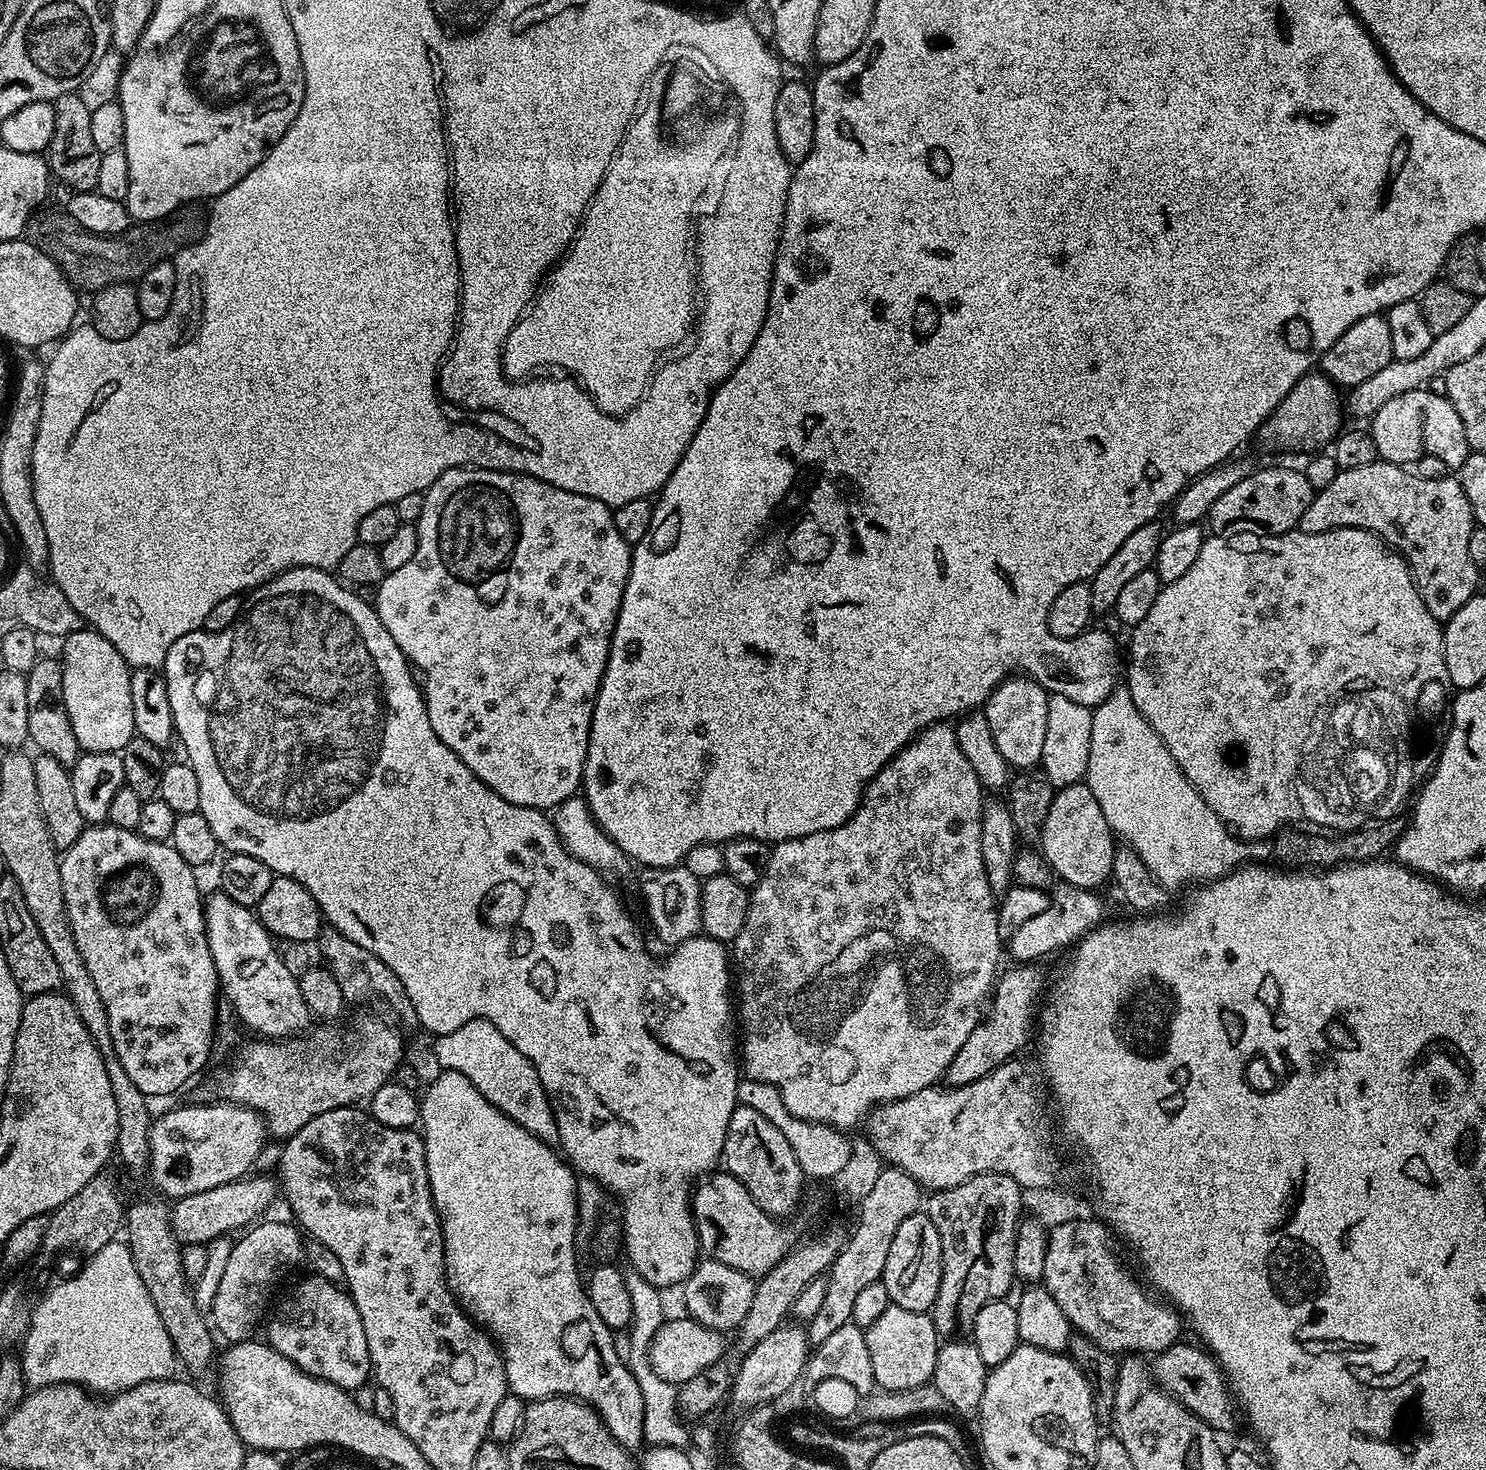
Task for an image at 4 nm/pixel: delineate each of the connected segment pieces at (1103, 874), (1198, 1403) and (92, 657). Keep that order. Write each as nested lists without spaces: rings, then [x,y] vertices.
[[[1079,782],[1055,789],[1049,813],[1041,828],[1038,848],[1061,881],[1091,890],[1099,889],[1099,884],[1107,885],[1117,847],[1112,828],[1106,822],[1106,814],[1102,814],[1102,806],[1098,806],[1098,798],[1090,794],[1087,783]]]
[[[1177,1342],[1165,1352],[1155,1353],[1150,1364],[1150,1375],[1158,1387],[1173,1396],[1186,1410],[1190,1410],[1202,1422],[1209,1424],[1217,1433],[1228,1432],[1238,1420],[1238,1408],[1230,1391],[1230,1385],[1220,1363],[1211,1352],[1195,1343]]]
[[[87,626],[63,637],[64,656],[60,660],[62,670],[62,698],[66,702],[66,714],[70,714],[70,726],[74,726],[74,738],[78,738],[84,752],[123,752],[126,742],[136,735],[134,706],[130,702],[130,678],[128,663],[102,638],[95,628]]]

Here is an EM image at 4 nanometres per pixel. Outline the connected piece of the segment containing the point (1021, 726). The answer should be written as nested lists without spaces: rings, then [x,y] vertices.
[[[1013,674],[1003,680],[983,704],[984,717],[986,722],[990,722],[990,734],[994,734],[994,742],[1002,758],[1006,758],[1009,769],[1032,770],[1041,763],[1049,697],[1037,680],[1030,680],[1023,674]]]

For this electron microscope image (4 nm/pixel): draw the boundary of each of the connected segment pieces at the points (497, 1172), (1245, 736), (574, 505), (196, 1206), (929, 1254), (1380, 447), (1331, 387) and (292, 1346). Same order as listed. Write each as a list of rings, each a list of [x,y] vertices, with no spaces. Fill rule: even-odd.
[[[447,1070],[439,1073],[441,1076],[429,1086],[425,1087],[422,1092],[422,1099],[420,1100],[420,1119],[418,1121],[419,1127],[422,1129],[422,1135],[424,1138],[424,1153],[426,1154],[426,1170],[428,1171],[428,1177],[430,1178],[430,1190],[432,1191],[432,1201],[436,1204],[436,1212],[440,1215],[440,1228],[444,1231],[444,1265],[446,1266],[446,1274],[448,1275],[448,1285],[452,1291],[453,1296],[456,1297],[461,1308],[485,1329],[489,1336],[493,1340],[498,1342],[498,1347],[504,1358],[504,1369],[506,1370],[506,1378],[508,1379],[508,1387],[511,1395],[521,1396],[525,1402],[531,1402],[534,1400],[544,1400],[547,1396],[575,1396],[577,1400],[584,1401],[597,1412],[600,1416],[601,1422],[606,1426],[606,1430],[610,1430],[610,1434],[616,1439],[621,1446],[629,1450],[636,1450],[636,1447],[641,1447],[644,1444],[644,1431],[642,1430],[642,1418],[644,1417],[644,1407],[642,1406],[642,1390],[638,1386],[638,1382],[634,1378],[631,1368],[628,1367],[625,1357],[619,1356],[616,1353],[616,1344],[612,1341],[614,1336],[613,1329],[608,1328],[598,1318],[598,1310],[594,1310],[594,1306],[590,1302],[588,1297],[588,1290],[585,1281],[580,1280],[580,1264],[576,1261],[576,1240],[578,1241],[578,1217],[576,1215],[576,1185],[578,1183],[578,1176],[575,1171],[561,1157],[558,1155],[557,1149],[553,1145],[542,1142],[536,1135],[530,1130],[526,1130],[522,1126],[518,1126],[518,1122],[514,1122],[514,1118],[510,1118],[506,1114],[502,1114],[502,1110],[498,1110],[498,1106],[494,1106],[488,1101],[479,1090],[474,1086],[474,1082],[470,1082],[470,1078],[466,1078],[462,1074],[457,1072],[449,1072]]]
[[[1335,528],[1322,534],[1310,534],[1299,530],[1279,534],[1261,534],[1256,530],[1237,532],[1240,532],[1237,536],[1209,535],[1204,541],[1202,551],[1198,554],[1194,566],[1190,566],[1190,570],[1186,570],[1186,574],[1182,574],[1182,578],[1178,578],[1178,582],[1163,585],[1150,614],[1146,614],[1146,618],[1131,629],[1132,665],[1129,668],[1127,665],[1126,668],[1126,676],[1128,672],[1126,686],[1130,690],[1130,698],[1134,698],[1134,706],[1138,706],[1142,718],[1146,718],[1146,722],[1150,722],[1150,726],[1162,738],[1166,750],[1170,750],[1170,754],[1174,754],[1174,762],[1178,762],[1182,774],[1186,774],[1186,778],[1196,787],[1198,794],[1202,794],[1206,806],[1210,806],[1210,810],[1214,810],[1214,814],[1218,814],[1218,818],[1223,820],[1229,829],[1245,842],[1264,842],[1267,836],[1268,839],[1275,837],[1281,828],[1296,824],[1296,796],[1292,796],[1292,792],[1264,792],[1264,766],[1274,760],[1278,762],[1278,766],[1270,766],[1272,770],[1274,768],[1286,770],[1284,764],[1288,764],[1288,760],[1292,760],[1292,764],[1296,764],[1301,741],[1304,742],[1304,768],[1300,768],[1300,800],[1304,800],[1304,812],[1308,812],[1307,823],[1309,825],[1330,832],[1341,832],[1361,828],[1372,819],[1393,819],[1407,800],[1416,780],[1418,782],[1427,777],[1435,767],[1440,755],[1440,744],[1436,740],[1384,740],[1384,758],[1382,758],[1382,752],[1380,752],[1382,736],[1376,736],[1374,738],[1376,742],[1368,744],[1366,754],[1370,760],[1356,760],[1360,754],[1364,754],[1362,750],[1358,754],[1354,752],[1354,760],[1352,758],[1348,760],[1348,756],[1346,756],[1346,714],[1350,714],[1350,722],[1362,724],[1356,718],[1356,714],[1360,714],[1360,712],[1352,712],[1352,710],[1348,710],[1350,706],[1338,704],[1324,718],[1319,706],[1322,706],[1322,702],[1327,696],[1334,695],[1336,689],[1338,694],[1350,696],[1350,692],[1346,690],[1346,682],[1350,682],[1350,678],[1376,678],[1388,681],[1392,689],[1400,691],[1410,702],[1415,702],[1418,710],[1423,708],[1434,710],[1441,699],[1450,696],[1448,671],[1444,661],[1444,629],[1441,621],[1436,620],[1434,614],[1430,614],[1430,610],[1426,610],[1416,589],[1416,583],[1412,581],[1408,561],[1395,548],[1385,544],[1372,532],[1361,528]],[[1338,738],[1342,738],[1344,744],[1332,746],[1332,742],[1334,740],[1338,742]],[[1352,766],[1354,766],[1354,770],[1360,768],[1360,778],[1364,774],[1368,774],[1370,780],[1372,778],[1376,782],[1380,780],[1380,784],[1385,784],[1385,792],[1332,792],[1332,780],[1348,780],[1346,774],[1352,774]]]
[[[489,468],[446,470],[446,474],[439,476],[430,485],[428,491],[424,493],[422,514],[415,523],[418,530],[418,550],[414,550],[414,558],[410,558],[410,562],[406,562],[406,566],[400,567],[399,570],[387,573],[377,587],[377,600],[374,605],[376,613],[382,622],[382,626],[386,626],[386,630],[390,630],[390,638],[394,638],[394,642],[398,642],[398,646],[407,658],[409,665],[422,677],[424,705],[428,708],[430,726],[434,726],[434,734],[438,734],[438,738],[442,738],[442,742],[446,742],[446,746],[450,746],[450,750],[454,750],[454,754],[458,754],[458,758],[462,758],[462,762],[466,762],[466,766],[470,766],[472,773],[482,782],[486,782],[486,786],[490,786],[490,790],[494,790],[494,794],[506,798],[506,802],[514,802],[514,806],[526,806],[527,808],[541,810],[557,808],[563,800],[568,800],[571,796],[577,795],[584,779],[584,763],[586,762],[586,750],[590,742],[594,700],[600,689],[602,674],[606,670],[614,626],[618,618],[618,610],[622,606],[622,594],[626,590],[626,582],[630,578],[630,566],[632,565],[632,548],[624,541],[622,534],[618,534],[618,526],[614,526],[612,514],[613,509],[609,508],[607,504],[598,502],[594,498],[586,498],[586,494],[574,494],[570,490],[550,486],[533,476],[524,476],[521,472],[495,472]]]
[[[249,1174],[243,1180],[214,1186],[214,1190],[202,1190],[202,1194],[179,1197],[170,1208],[172,1229],[181,1245],[208,1246],[220,1237],[227,1237],[238,1228],[244,1230],[257,1223],[265,1215],[263,1212],[275,1202],[276,1196],[278,1200],[278,1184],[271,1175]]]
[[[923,1211],[910,1214],[910,1218],[906,1218],[902,1226],[898,1226],[898,1231],[894,1234],[894,1242],[890,1242],[890,1254],[886,1254],[882,1279],[889,1301],[902,1306],[902,1310],[928,1312],[938,1298],[938,1286],[942,1282],[942,1242],[938,1238],[938,1230],[934,1230],[934,1222]]]
[[[1423,387],[1398,394],[1398,398],[1386,402],[1386,406],[1382,406],[1382,410],[1371,417],[1370,431],[1377,457],[1387,460],[1389,464],[1412,466],[1415,460],[1420,460],[1423,456],[1433,456],[1446,467],[1452,468],[1448,470],[1459,470],[1470,451],[1462,418],[1458,418],[1458,410],[1454,410],[1447,396],[1439,391],[1428,391],[1432,390]]]
[[[1313,370],[1297,382],[1294,390],[1282,398],[1280,405],[1261,424],[1258,440],[1268,448],[1281,448],[1284,452],[1312,454],[1327,449],[1342,431],[1340,408],[1342,412],[1341,389],[1327,376]]]
[[[313,1275],[312,1280],[300,1284],[280,1305],[276,1313],[267,1321],[268,1336],[266,1343],[278,1354],[290,1358],[294,1366],[298,1366],[306,1374],[322,1378],[339,1388],[355,1390],[365,1387],[372,1376],[370,1350],[366,1346],[366,1330],[362,1330],[362,1318],[358,1318],[358,1310],[352,1297],[341,1285],[330,1282],[325,1276]]]

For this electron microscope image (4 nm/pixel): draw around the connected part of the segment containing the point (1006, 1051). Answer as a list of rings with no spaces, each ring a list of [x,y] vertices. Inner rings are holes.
[[[1021,963],[1012,966],[1009,972],[1001,971],[990,993],[990,1003],[986,1008],[986,1015],[977,1024],[975,1030],[966,1038],[966,1043],[958,1054],[954,1054],[954,1062],[945,1070],[942,1077],[945,1085],[957,1088],[966,1086],[970,1082],[978,1082],[986,1074],[994,1069],[1002,1067],[1007,1060],[1017,1055],[1019,1048],[1028,1044],[1028,1035],[1034,1032],[1034,1012],[1032,1007],[1039,1005],[1042,993],[1046,988],[1044,976],[1036,969],[1035,963]],[[1044,988],[1044,989],[1043,989]],[[1040,991],[1041,996],[1040,996]],[[1040,1000],[1040,1001],[1039,1001]]]

